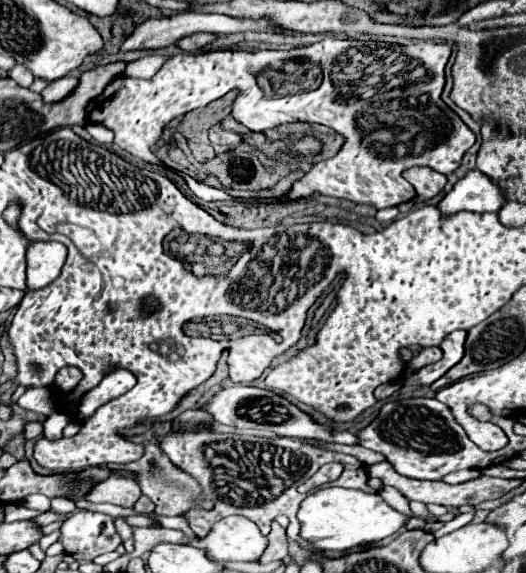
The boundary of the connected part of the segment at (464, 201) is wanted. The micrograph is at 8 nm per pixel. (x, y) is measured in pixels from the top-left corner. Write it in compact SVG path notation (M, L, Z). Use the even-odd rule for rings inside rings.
M471 170L461 178L449 194L437 204L441 216L453 216L457 212L497 212L505 202L503 192L479 170Z

